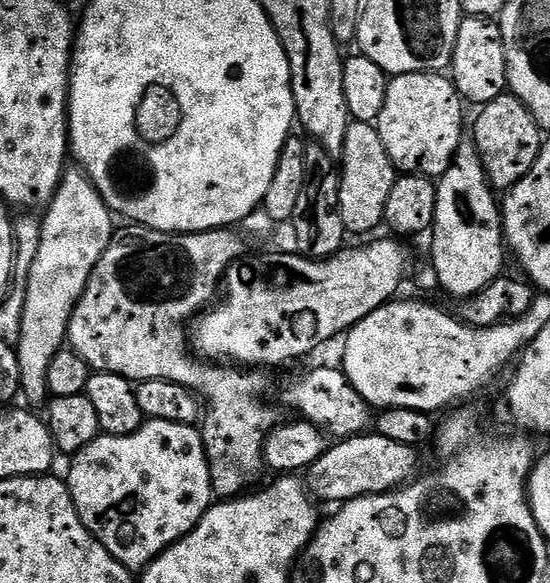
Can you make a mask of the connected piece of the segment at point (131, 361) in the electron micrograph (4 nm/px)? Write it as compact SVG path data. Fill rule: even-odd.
M130 226L127 229L127 232L119 231L115 235L104 250L100 262L96 262L66 331L68 347L80 354L80 358L84 358L84 362L94 372L120 374L132 382L167 380L193 392L204 402L200 431L202 445L210 463L212 490L218 498L237 498L253 489L257 485L254 483L264 473L262 451L266 445L266 436L278 427L280 417L272 405L262 401L262 391L266 384L258 373L261 371L219 366L199 358L188 343L188 325L219 295L226 272L244 254L242 240L237 236L237 231L229 228L181 234L158 232L155 228L141 226Z

